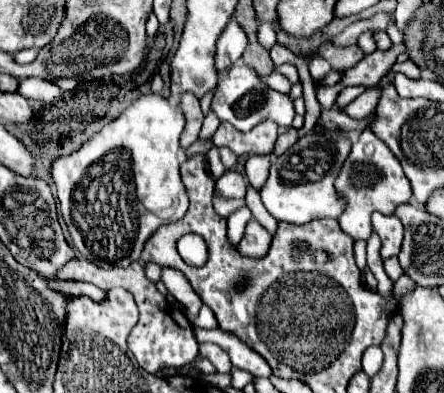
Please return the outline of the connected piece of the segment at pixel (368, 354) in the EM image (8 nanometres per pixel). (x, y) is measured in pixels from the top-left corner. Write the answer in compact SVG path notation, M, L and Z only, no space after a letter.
M371 347L363 353L363 371L369 377L373 377L381 369L381 363L383 363L383 351L379 347Z

